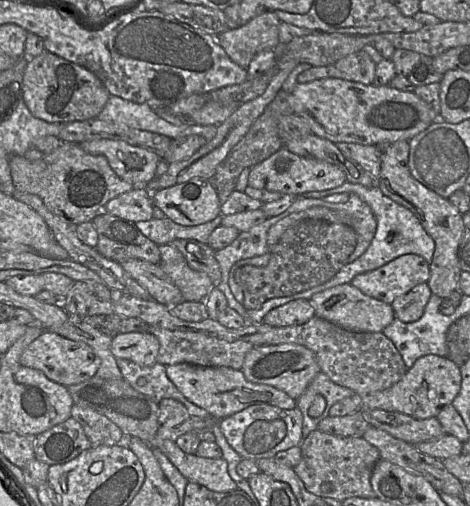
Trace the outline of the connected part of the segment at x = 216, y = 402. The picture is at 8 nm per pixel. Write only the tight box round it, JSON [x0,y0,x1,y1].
[166,363,297,421]

